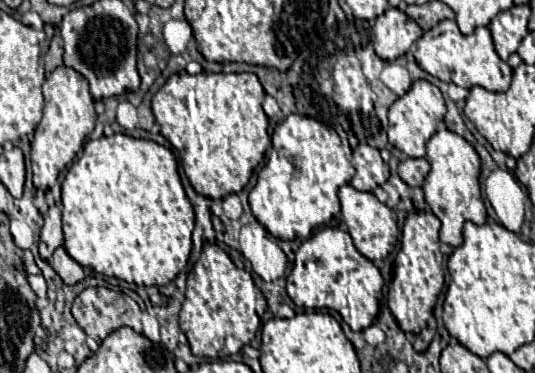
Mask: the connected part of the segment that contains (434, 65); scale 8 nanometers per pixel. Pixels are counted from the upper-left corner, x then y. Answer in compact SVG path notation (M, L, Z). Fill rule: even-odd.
M444 19L444 23L438 23L436 27L428 29L414 45L412 55L416 57L416 63L428 71L430 75L438 77L446 83L456 83L460 87L474 87L480 85L488 91L506 91L512 81L512 69L506 61L502 61L492 43L492 35L488 27L478 27L472 35L462 35L458 25L452 19Z

